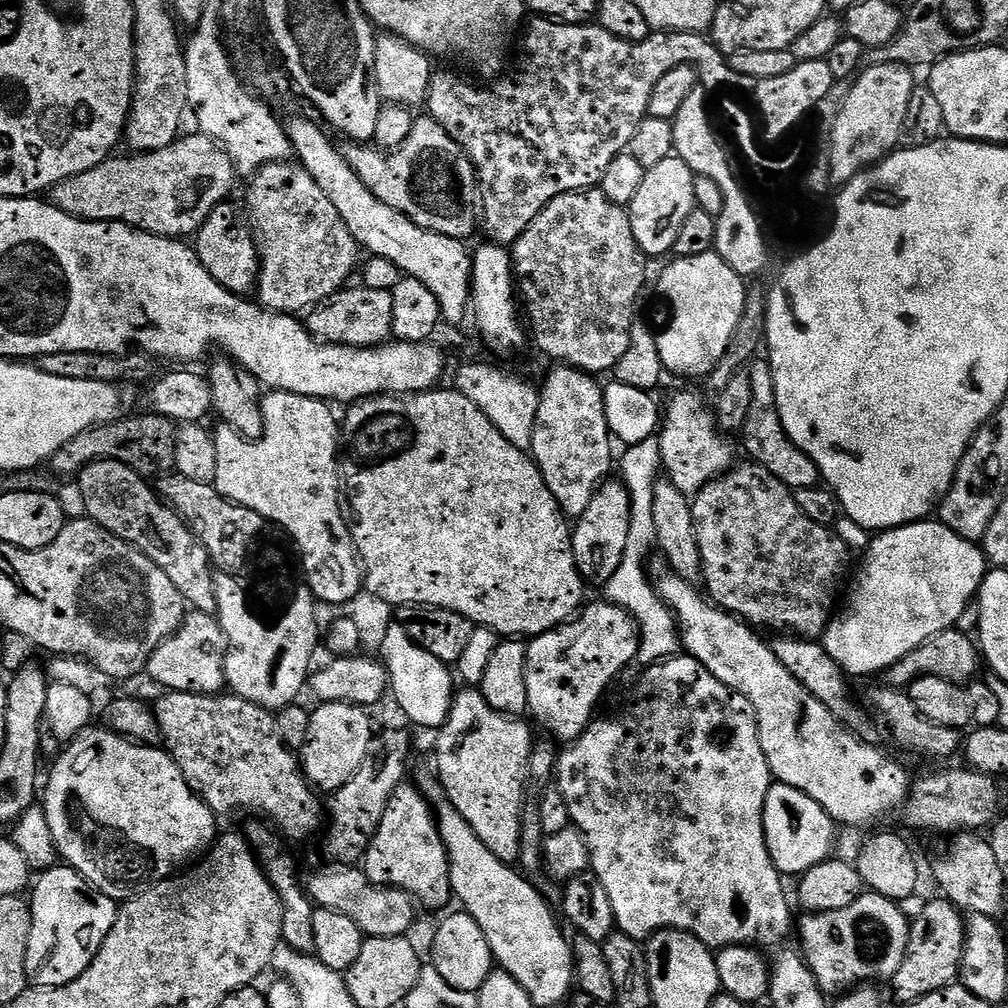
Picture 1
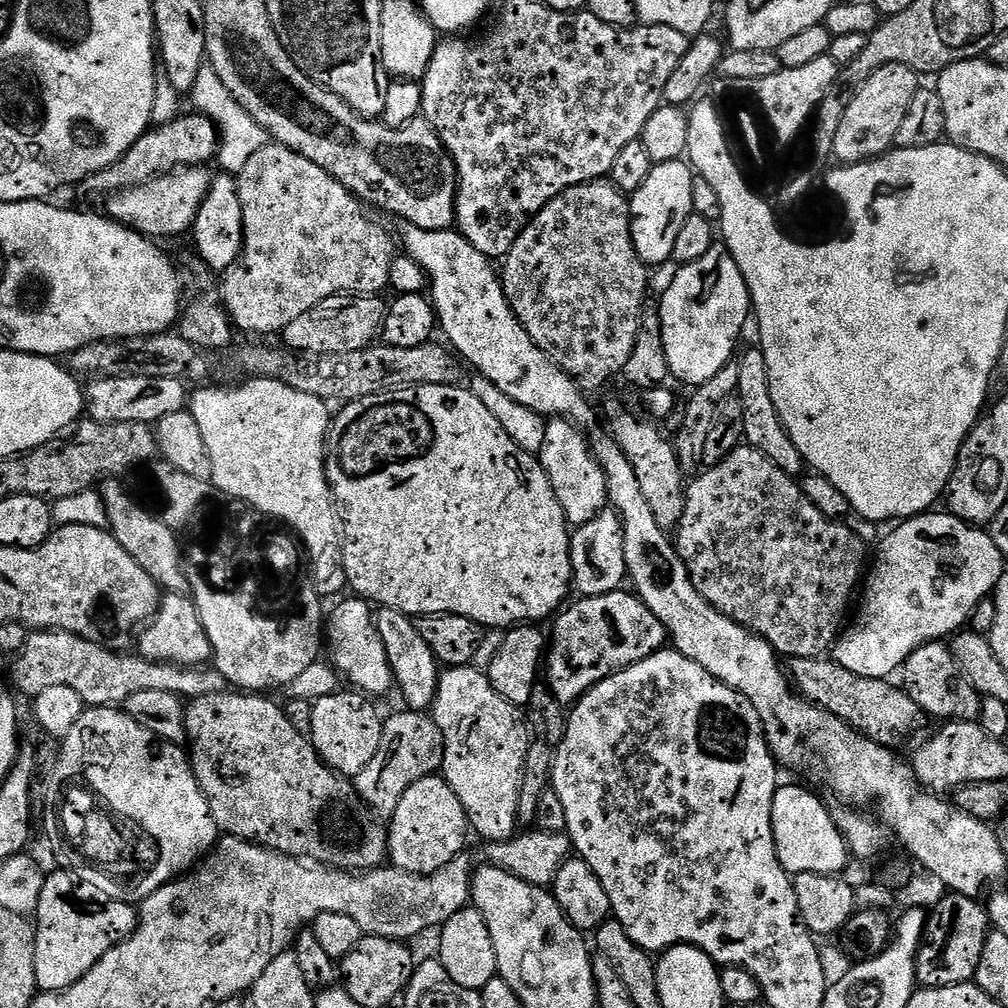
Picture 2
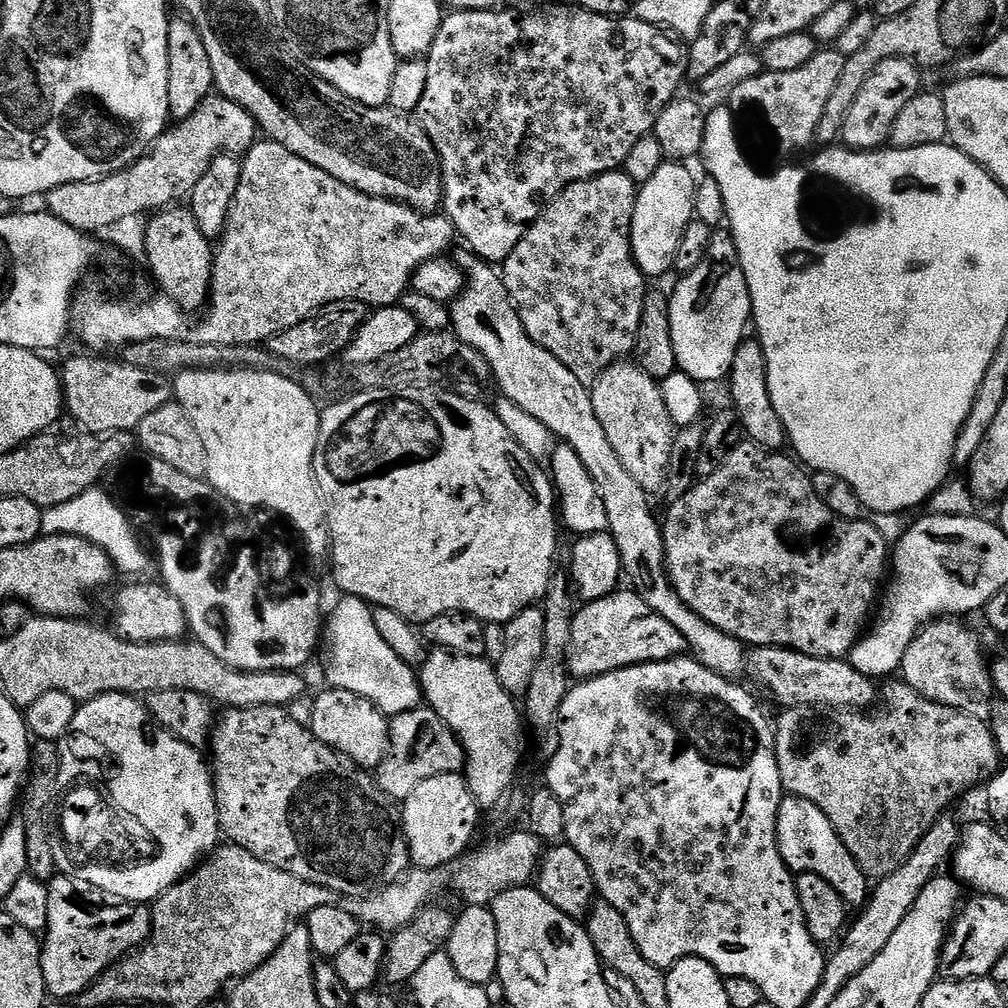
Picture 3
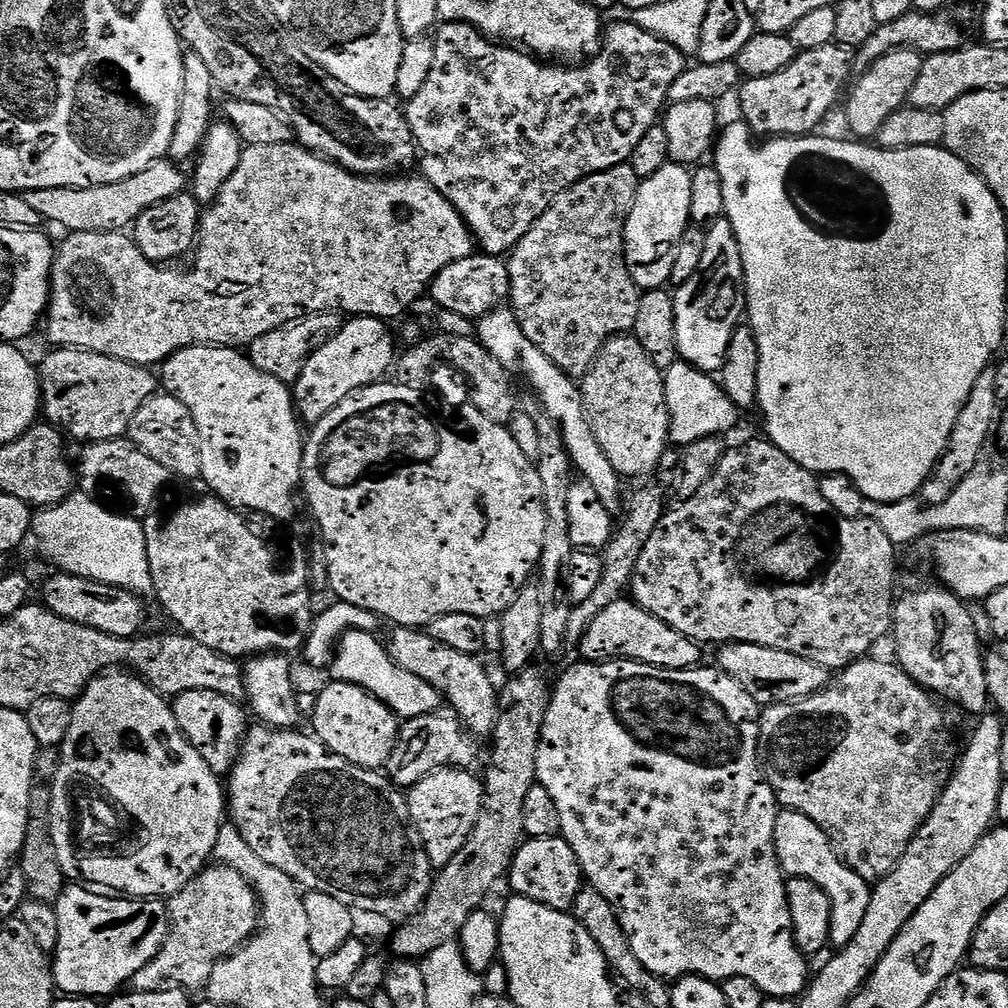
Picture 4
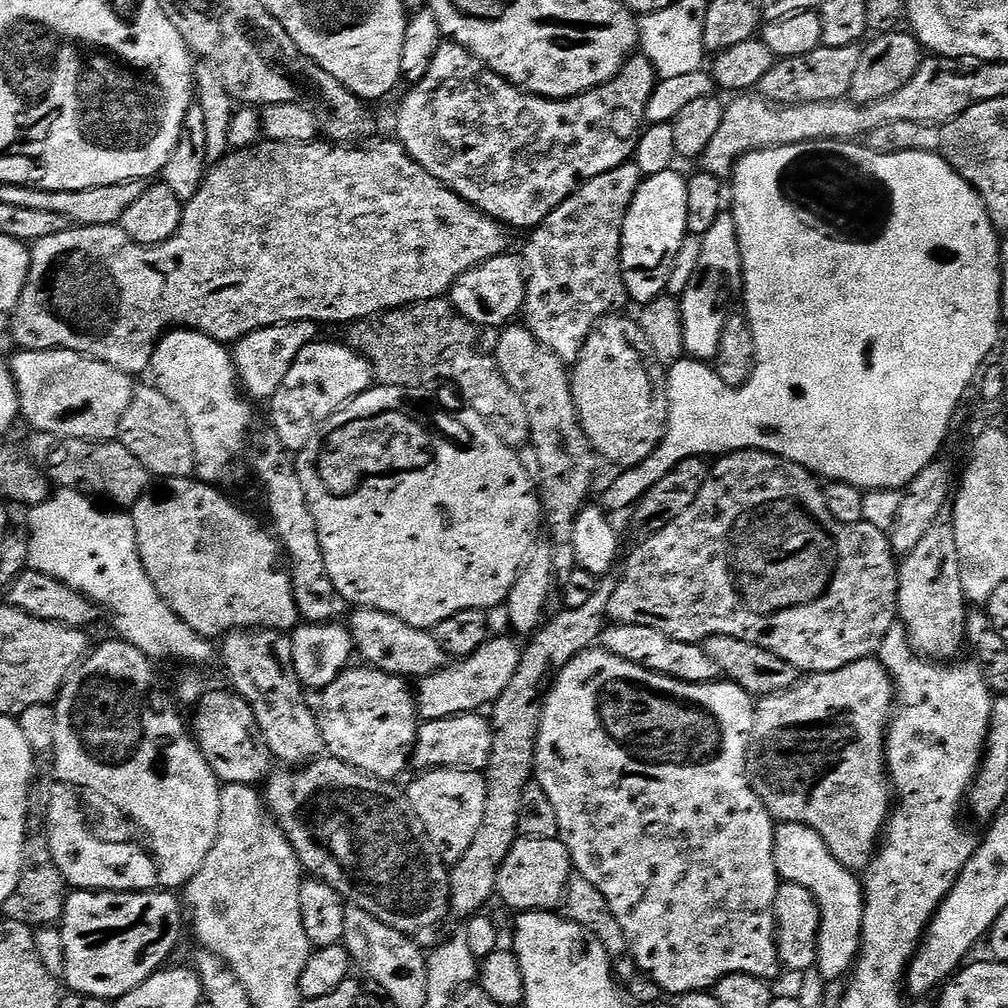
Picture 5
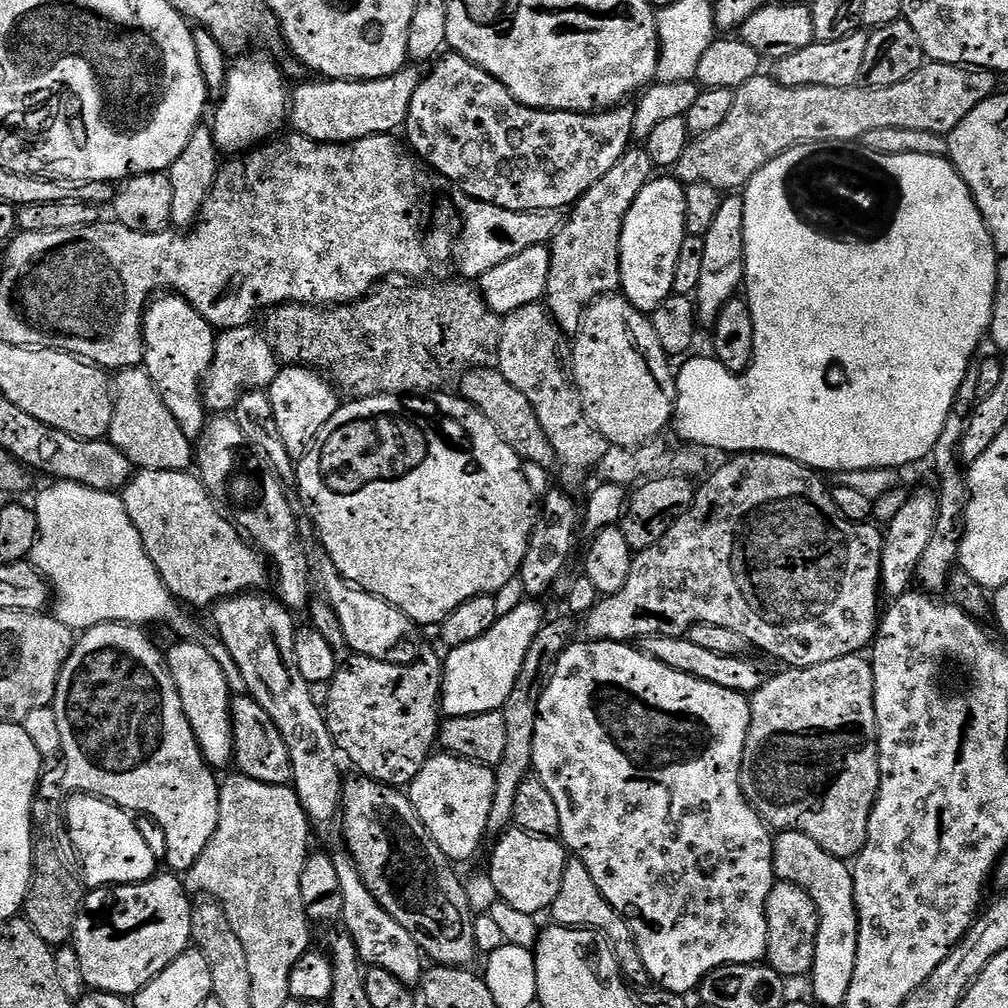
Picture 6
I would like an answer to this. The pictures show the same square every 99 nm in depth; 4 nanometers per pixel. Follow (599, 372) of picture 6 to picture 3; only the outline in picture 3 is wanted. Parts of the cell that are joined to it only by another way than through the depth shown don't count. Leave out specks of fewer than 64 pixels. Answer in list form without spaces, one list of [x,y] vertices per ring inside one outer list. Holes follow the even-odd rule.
[[[617,362],[604,370],[591,385],[592,401],[594,402],[594,414],[598,414],[598,422],[602,422],[602,430],[606,430],[606,438],[610,438],[610,446],[614,446],[614,454],[622,466],[626,466],[630,478],[638,482],[645,492],[649,494],[659,493],[664,487],[664,479],[670,466],[670,446],[677,434],[677,427],[670,418],[670,410],[666,410],[666,402],[662,398],[662,390],[658,381],[650,378],[638,367],[635,362]]]

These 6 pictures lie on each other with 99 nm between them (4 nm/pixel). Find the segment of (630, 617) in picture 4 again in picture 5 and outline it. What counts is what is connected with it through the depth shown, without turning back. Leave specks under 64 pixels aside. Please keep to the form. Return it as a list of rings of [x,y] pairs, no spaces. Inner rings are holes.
[[[648,622],[643,624],[609,623],[602,633],[602,647],[605,652],[626,658],[635,664],[641,664],[651,672],[661,672],[663,676],[673,676],[675,680],[711,684],[718,676],[716,663],[705,654],[700,644],[670,638],[661,632],[659,627]]]

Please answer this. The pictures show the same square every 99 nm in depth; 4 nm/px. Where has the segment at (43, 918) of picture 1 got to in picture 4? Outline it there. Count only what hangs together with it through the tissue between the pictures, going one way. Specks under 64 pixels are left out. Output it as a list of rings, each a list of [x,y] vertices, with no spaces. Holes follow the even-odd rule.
[[[69,883],[60,892],[60,897],[54,902],[54,909],[57,914],[58,922],[58,942],[54,951],[54,959],[52,965],[52,979],[56,981],[56,987],[64,996],[86,996],[89,998],[111,997],[113,994],[119,993],[123,984],[127,985],[138,970],[142,970],[142,966],[149,964],[158,954],[158,950],[162,948],[166,938],[168,937],[168,906],[163,899],[160,898],[117,898],[112,894],[104,894],[108,896],[99,896],[96,892],[87,892],[80,884]]]

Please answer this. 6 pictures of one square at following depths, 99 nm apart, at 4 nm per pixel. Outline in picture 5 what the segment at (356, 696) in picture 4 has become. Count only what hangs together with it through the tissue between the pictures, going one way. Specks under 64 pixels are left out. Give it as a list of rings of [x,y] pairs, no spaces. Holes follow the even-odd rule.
[[[359,666],[360,668],[345,667],[328,688],[323,689],[322,706],[318,710],[320,734],[325,749],[329,748],[331,755],[338,760],[345,760],[353,764],[362,772],[376,777],[378,780],[395,781],[395,776],[409,767],[412,758],[412,747],[416,744],[416,729],[418,727],[418,713],[416,697],[413,689],[408,689],[409,681],[403,676],[391,676],[389,672],[382,672],[379,668]]]

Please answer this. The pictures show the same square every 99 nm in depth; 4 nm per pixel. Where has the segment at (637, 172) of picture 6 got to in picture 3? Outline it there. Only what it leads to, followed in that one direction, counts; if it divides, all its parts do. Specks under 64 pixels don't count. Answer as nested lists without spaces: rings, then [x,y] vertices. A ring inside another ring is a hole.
[[[622,170],[603,172],[600,176],[570,185],[566,191],[553,198],[552,203],[545,208],[533,224],[529,224],[526,235],[522,237],[518,246],[514,246],[512,253],[502,262],[504,285],[510,294],[512,305],[516,307],[516,313],[526,330],[526,334],[534,343],[542,346],[542,350],[554,354],[554,358],[558,358],[558,362],[562,362],[562,366],[566,366],[570,370],[570,374],[574,374],[574,378],[578,378],[578,382],[589,386],[595,384],[597,378],[604,373],[606,368],[631,357],[636,350],[638,326],[642,322],[642,306],[646,294],[650,290],[649,285],[644,285],[647,284],[646,277],[632,257],[632,219],[634,218],[637,191],[638,186]]]

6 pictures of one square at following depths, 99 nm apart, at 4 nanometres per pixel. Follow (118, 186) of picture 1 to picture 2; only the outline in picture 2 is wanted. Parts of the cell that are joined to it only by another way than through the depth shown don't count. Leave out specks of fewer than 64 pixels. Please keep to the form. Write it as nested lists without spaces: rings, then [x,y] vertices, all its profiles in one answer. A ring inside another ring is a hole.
[[[204,166],[197,167],[179,167],[164,175],[156,176],[144,184],[134,185],[132,188],[124,188],[120,191],[111,193],[107,197],[108,209],[107,215],[116,223],[125,225],[135,231],[141,232],[143,236],[149,238],[161,238],[160,236],[180,236],[192,228],[199,207],[210,190],[213,180],[213,173],[207,172],[208,168]]]

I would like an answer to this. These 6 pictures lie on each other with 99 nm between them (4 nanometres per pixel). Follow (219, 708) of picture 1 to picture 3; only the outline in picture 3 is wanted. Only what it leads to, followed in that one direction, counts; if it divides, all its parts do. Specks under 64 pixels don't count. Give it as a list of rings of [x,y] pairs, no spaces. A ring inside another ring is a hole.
[[[258,706],[257,708],[229,708],[219,713],[210,737],[210,771],[212,774],[212,789],[216,795],[216,813],[220,823],[221,837],[227,843],[237,844],[254,858],[266,862],[283,872],[294,874],[298,879],[322,886],[336,893],[340,898],[363,898],[379,889],[395,884],[409,871],[408,843],[404,837],[401,821],[392,813],[393,801],[377,786],[375,779],[367,771],[353,766],[347,759],[341,758],[321,742],[307,728],[298,726],[294,718],[290,718],[287,707]]]

